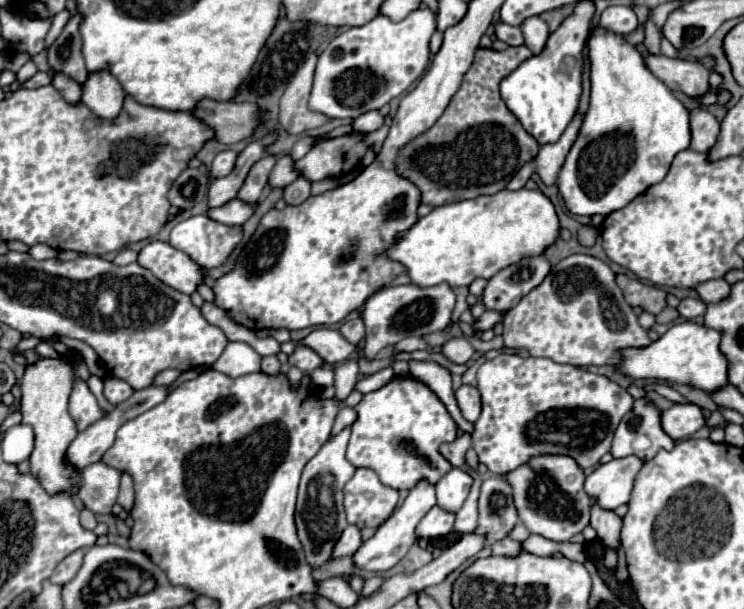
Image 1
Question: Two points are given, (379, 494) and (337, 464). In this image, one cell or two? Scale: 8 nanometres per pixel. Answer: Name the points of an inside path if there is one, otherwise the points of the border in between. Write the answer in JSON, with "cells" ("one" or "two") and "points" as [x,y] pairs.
{"cells":"two","points":[[350,524],[346,518],[346,511],[344,506],[344,486],[347,484],[347,481],[349,481],[349,479],[353,477],[356,468]]}

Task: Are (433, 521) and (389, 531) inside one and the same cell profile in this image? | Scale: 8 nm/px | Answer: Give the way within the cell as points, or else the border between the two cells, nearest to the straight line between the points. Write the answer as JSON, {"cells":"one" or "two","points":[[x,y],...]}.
{"cells":"two","points":[[430,540],[421,539],[420,537],[417,537],[416,528],[419,524],[419,521],[421,521],[421,519],[437,504]]}

